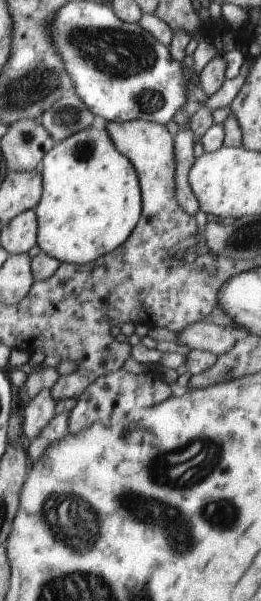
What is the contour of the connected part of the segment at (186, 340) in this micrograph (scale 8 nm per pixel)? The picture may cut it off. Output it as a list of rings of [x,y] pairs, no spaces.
[[[198,321],[185,326],[177,334],[177,343],[184,344],[191,350],[210,351],[220,356],[236,344],[238,337],[232,327]]]

